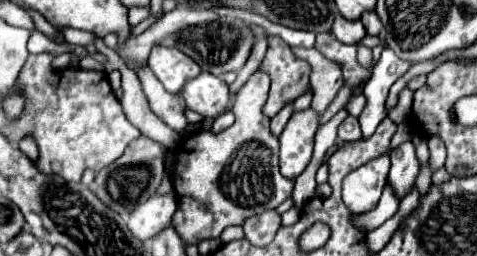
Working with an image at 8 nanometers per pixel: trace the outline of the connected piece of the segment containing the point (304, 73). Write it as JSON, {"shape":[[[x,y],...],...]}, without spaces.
{"shape":[[[269,36],[269,48],[261,62],[261,70],[271,76],[271,92],[263,106],[263,112],[269,118],[273,118],[289,100],[303,94],[309,86],[305,82],[309,82],[311,66],[297,58],[279,36]]]}

